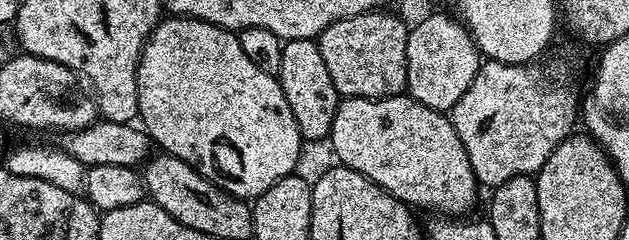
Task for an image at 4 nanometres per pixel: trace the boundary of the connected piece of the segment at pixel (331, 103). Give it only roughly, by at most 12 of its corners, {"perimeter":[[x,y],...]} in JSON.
{"perimeter":[[287,40],[278,85],[303,141],[325,141],[340,97],[317,40]]}

